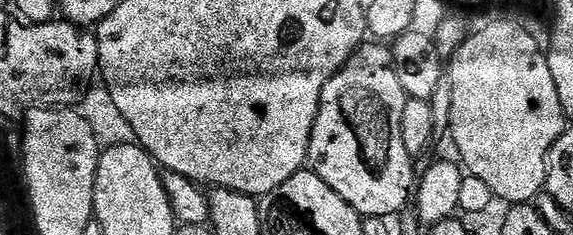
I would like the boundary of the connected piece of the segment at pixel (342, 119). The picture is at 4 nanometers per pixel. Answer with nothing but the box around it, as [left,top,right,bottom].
[307,40,416,219]

